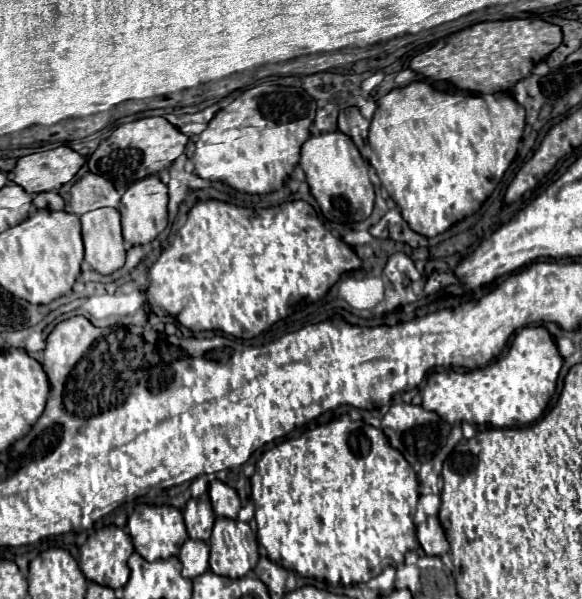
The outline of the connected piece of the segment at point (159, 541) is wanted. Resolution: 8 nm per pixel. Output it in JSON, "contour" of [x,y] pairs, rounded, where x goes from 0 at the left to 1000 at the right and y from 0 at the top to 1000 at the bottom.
{"contour":[[[237,841],[230,848],[230,858],[220,868],[220,888],[230,905],[230,918],[251,932],[251,935],[275,935],[275,932],[292,932],[302,928],[316,902],[323,898],[320,878],[313,855],[299,845],[254,845],[254,841]]]}

